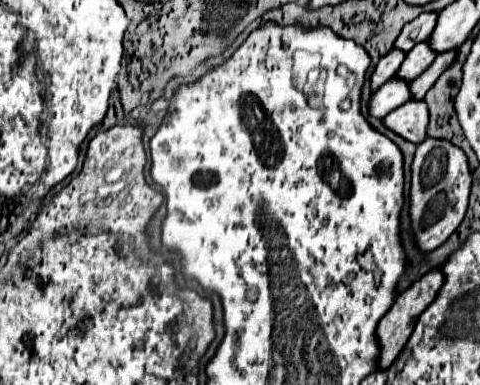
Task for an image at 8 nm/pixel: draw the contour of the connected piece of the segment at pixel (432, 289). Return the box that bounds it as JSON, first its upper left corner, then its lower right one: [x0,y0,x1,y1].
[376,269,442,369]

